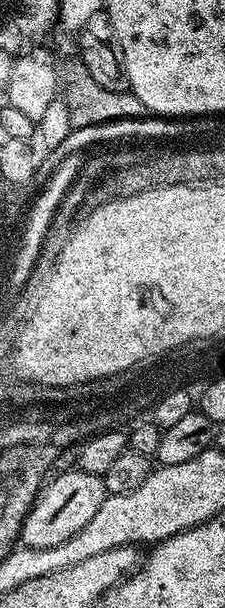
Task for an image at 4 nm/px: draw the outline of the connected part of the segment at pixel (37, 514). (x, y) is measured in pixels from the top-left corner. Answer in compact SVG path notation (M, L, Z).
M70 468L66 474L61 474L53 483L42 489L37 501L29 509L28 516L21 529L21 542L31 548L55 548L63 544L63 540L71 540L99 512L99 504L107 496L105 484L100 474L88 474L76 468Z

